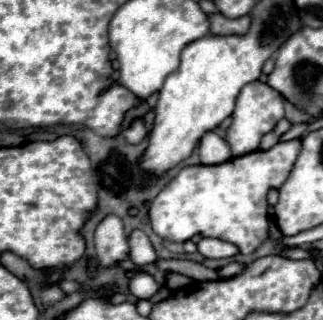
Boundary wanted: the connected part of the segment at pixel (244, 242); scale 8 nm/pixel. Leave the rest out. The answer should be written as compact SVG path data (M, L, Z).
M290 139L290 141L278 141L272 149L268 151L252 151L242 157L234 157L226 163L220 165L194 165L194 167L184 167L152 201L150 205L150 223L156 235L162 239L178 241L184 243L194 235L202 237L214 237L222 239L228 243L234 243L240 253L250 255L254 253L266 239L268 239L268 201L266 195L270 189L280 189L284 181L288 179L298 155L302 149L300 139Z

